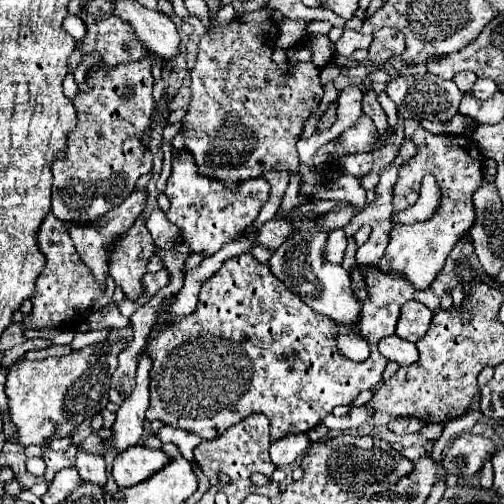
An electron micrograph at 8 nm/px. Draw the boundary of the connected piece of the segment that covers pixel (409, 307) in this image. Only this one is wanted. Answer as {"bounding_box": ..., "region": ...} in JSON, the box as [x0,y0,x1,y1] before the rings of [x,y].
{"bounding_box":[396,300,434,342],"region":[[[410,300],[404,304],[404,308],[400,312],[396,334],[404,340],[418,342],[420,338],[426,336],[432,316],[434,316],[434,312],[430,308],[426,308],[424,304],[420,304],[416,300]]]}

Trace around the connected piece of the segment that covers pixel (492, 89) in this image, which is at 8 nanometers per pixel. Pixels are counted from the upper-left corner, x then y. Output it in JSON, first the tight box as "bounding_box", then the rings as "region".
{"bounding_box":[466,80,496,100],"region":[[[476,80],[474,86],[466,94],[472,94],[474,98],[486,100],[486,98],[496,94],[496,84],[492,84],[492,80]]]}

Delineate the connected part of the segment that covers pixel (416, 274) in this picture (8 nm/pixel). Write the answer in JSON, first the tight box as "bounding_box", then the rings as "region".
{"bounding_box":[378,120,482,290],"region":[[[406,120],[404,132],[406,138],[418,144],[418,154],[400,168],[398,182],[394,184],[394,198],[392,198],[394,210],[402,212],[404,208],[416,204],[424,174],[432,174],[436,178],[436,184],[440,186],[442,192],[442,200],[440,200],[438,214],[428,222],[392,228],[390,244],[386,246],[386,252],[378,268],[382,272],[390,272],[406,278],[414,286],[414,290],[426,290],[434,282],[438,272],[444,268],[448,252],[474,224],[472,192],[482,182],[482,164],[480,164],[482,156],[476,144],[468,144],[468,138],[448,136],[448,134],[428,134],[417,120]]]}

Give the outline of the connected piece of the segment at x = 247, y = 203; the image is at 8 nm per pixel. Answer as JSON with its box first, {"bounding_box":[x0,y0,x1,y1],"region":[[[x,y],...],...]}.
{"bounding_box":[164,152,270,256],"region":[[[182,152],[172,164],[168,192],[164,194],[170,198],[170,210],[166,216],[182,230],[184,242],[190,244],[192,252],[202,252],[204,256],[210,256],[212,252],[218,252],[226,242],[240,236],[244,228],[248,228],[256,220],[260,208],[268,200],[270,184],[264,178],[254,178],[242,182],[236,194],[230,194],[218,180],[200,176],[194,164],[194,156],[190,152]]]}

